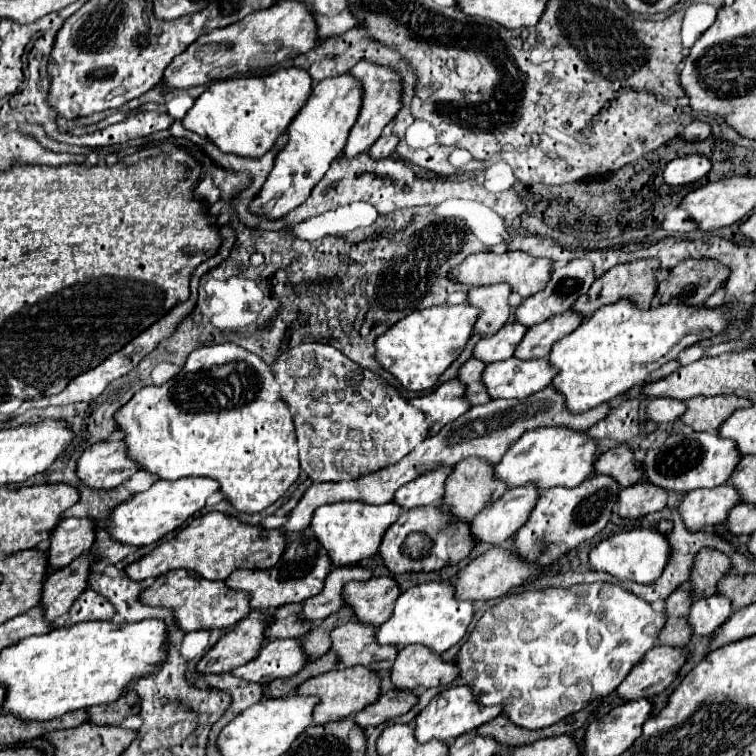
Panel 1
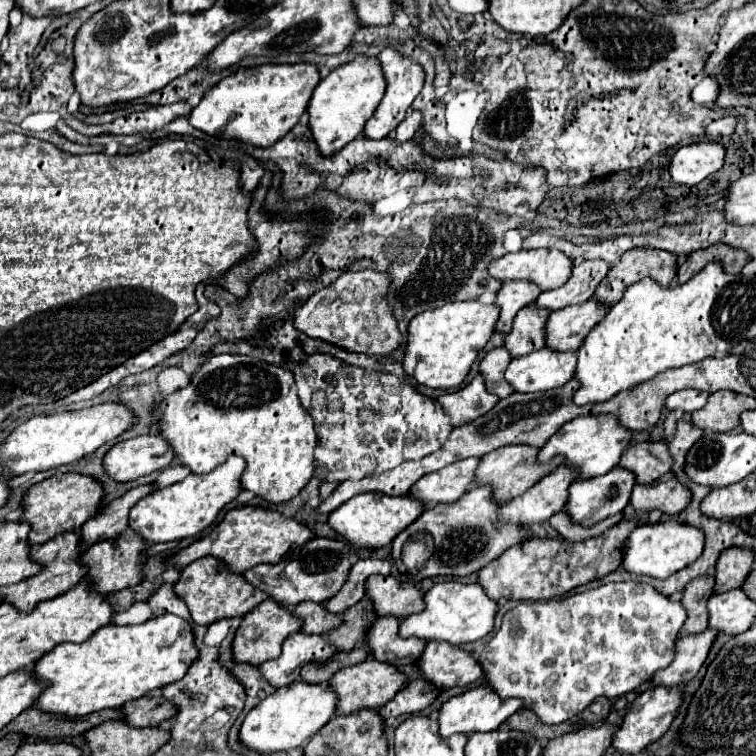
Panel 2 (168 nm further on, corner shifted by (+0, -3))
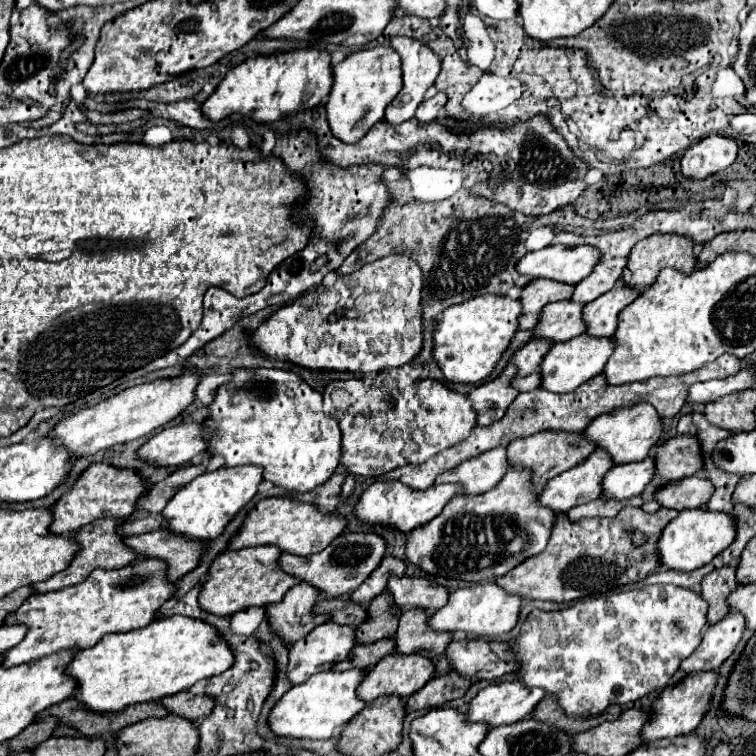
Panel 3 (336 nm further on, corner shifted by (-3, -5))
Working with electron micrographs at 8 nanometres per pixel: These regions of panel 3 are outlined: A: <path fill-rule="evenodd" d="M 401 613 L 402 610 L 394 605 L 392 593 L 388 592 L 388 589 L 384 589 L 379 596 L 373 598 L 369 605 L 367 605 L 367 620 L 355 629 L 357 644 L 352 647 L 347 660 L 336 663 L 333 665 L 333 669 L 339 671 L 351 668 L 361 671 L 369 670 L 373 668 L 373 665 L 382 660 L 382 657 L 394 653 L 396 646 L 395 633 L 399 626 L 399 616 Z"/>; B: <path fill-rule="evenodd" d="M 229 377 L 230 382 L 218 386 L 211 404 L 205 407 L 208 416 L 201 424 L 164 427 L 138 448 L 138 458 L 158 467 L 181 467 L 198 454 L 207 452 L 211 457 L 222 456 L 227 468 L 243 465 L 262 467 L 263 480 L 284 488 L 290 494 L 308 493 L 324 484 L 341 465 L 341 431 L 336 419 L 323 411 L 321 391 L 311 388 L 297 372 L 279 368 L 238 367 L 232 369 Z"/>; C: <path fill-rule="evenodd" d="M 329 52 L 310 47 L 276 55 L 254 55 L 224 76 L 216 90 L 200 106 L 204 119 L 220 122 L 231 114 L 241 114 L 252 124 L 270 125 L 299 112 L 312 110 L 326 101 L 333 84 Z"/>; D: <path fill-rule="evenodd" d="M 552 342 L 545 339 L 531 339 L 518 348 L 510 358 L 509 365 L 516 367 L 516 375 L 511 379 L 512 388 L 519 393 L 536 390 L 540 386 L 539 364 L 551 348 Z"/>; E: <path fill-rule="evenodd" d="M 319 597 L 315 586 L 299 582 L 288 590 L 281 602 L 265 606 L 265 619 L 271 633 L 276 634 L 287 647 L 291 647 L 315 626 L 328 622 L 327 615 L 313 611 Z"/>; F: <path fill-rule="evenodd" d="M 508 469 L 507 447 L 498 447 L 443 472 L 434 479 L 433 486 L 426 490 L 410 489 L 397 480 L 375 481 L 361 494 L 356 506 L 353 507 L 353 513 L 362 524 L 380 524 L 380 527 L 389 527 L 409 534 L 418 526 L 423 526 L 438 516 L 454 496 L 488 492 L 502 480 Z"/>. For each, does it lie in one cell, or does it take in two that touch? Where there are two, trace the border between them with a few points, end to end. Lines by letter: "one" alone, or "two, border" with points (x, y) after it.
A: two, border (394, 637), (385, 637), (370, 643), (357, 644)
B: two, border (201, 424), (201, 436), (206, 445), (206, 451)
C: one
D: one
E: one
F: two, border (433, 485), (446, 482), (456, 483), (462, 493)

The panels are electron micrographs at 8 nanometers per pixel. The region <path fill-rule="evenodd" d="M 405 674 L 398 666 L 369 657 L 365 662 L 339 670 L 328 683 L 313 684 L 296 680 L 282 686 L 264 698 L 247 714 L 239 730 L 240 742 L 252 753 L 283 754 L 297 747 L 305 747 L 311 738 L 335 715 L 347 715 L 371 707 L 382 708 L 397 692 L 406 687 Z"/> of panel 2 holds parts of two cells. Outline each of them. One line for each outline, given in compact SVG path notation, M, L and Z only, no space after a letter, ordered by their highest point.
M372 657L360 664L339 670L328 680L328 685L333 688L338 697L336 715L347 715L365 707L382 708L395 697L397 692L407 686L406 680L405 674L398 670L398 666L388 664L388 662L379 662Z
M296 680L282 686L264 698L247 714L239 730L240 742L252 753L283 754L297 747L305 747L311 738L336 715L338 697L328 683L313 684Z

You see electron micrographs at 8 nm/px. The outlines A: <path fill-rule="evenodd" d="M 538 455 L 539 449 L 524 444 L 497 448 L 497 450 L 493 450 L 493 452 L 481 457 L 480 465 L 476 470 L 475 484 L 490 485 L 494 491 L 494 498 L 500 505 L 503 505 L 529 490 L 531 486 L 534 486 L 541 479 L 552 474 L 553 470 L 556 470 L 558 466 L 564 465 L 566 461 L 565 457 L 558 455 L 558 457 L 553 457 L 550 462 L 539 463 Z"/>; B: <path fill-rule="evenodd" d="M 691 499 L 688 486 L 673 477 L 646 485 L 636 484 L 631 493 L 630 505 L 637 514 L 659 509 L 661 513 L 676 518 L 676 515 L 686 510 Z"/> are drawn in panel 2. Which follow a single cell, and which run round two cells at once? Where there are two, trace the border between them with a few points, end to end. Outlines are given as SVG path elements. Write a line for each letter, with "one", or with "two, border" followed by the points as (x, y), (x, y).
A: one
B: one

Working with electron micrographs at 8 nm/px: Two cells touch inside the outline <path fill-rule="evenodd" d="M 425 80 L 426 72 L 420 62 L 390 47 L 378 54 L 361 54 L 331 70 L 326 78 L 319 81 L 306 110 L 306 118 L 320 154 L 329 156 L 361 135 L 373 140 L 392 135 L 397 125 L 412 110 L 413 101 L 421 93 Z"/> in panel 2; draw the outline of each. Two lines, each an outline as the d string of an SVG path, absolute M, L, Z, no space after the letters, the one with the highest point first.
M384 48L381 53L375 54L375 57L381 61L387 89L385 89L385 94L377 110L375 110L373 116L371 116L365 124L363 135L373 140L379 140L392 135L397 125L402 122L410 110L412 110L413 101L415 101L416 96L418 96L423 89L426 72L420 62L409 57L409 55L401 54L401 51L395 50L394 48Z
M375 54L356 56L345 65L331 70L326 78L319 81L309 102L309 107L307 107L306 118L321 155L329 156L363 135L365 124L377 110L385 94L385 89L387 89L385 75L382 72L381 61L375 57Z

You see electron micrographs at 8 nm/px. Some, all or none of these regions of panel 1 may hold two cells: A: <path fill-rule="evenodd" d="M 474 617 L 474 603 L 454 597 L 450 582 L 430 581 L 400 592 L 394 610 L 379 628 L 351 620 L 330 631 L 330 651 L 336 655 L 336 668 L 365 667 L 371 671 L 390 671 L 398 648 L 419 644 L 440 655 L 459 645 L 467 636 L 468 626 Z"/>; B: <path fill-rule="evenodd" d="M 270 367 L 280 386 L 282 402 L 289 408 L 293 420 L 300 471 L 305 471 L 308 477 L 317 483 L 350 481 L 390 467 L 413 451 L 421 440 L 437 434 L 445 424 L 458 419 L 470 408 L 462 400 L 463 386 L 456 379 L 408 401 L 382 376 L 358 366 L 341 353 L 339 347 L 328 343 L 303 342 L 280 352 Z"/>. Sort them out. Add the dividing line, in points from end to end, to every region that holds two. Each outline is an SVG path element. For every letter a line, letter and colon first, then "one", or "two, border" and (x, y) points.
A: two, border (376, 628), (373, 632), (373, 640), (378, 645), (393, 645), (397, 648)
B: two, border (408, 403), (416, 407), (429, 420), (429, 435)

